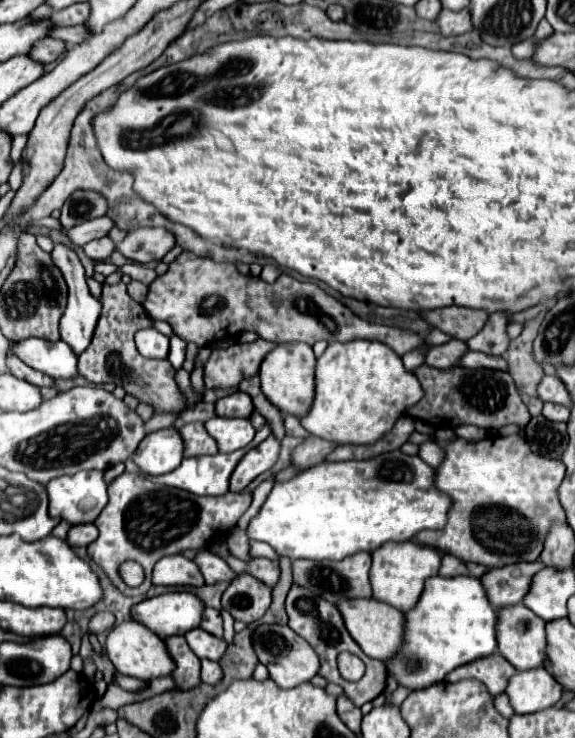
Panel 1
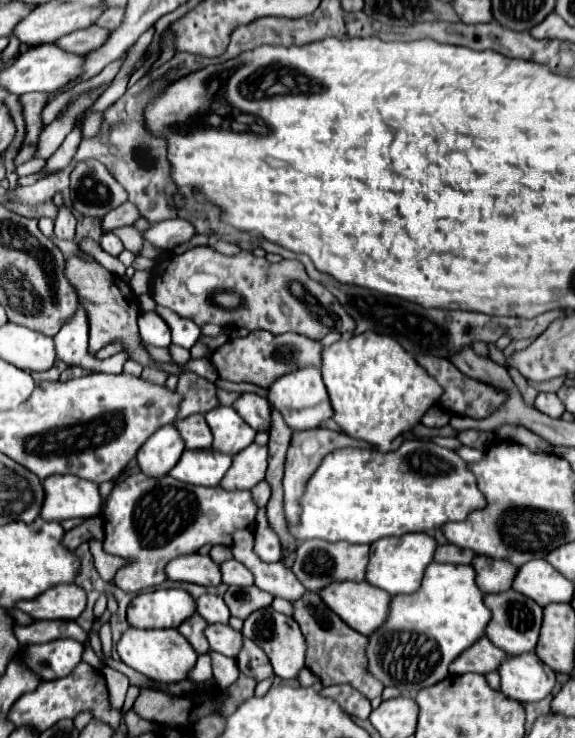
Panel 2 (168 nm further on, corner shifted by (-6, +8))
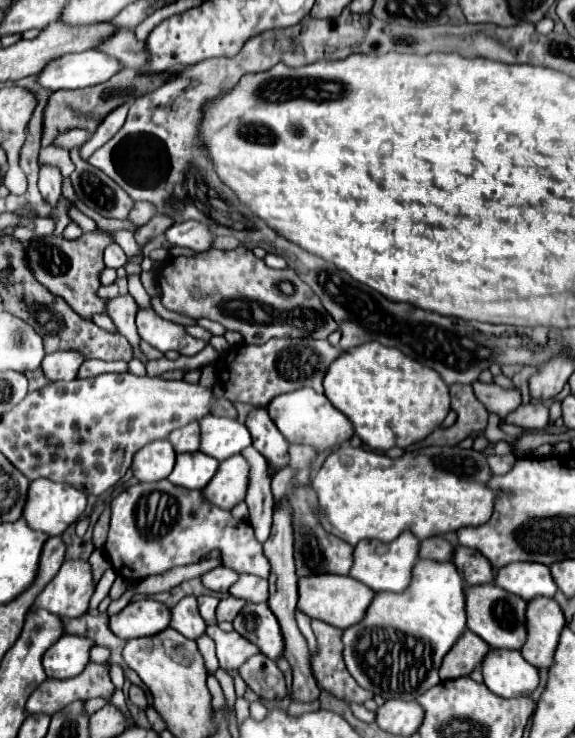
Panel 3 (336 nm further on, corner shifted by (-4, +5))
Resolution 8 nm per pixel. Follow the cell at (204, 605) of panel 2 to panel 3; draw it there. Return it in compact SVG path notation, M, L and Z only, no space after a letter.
M200 595L198 597L198 607L200 607L200 615L204 621L212 621L214 619L214 611L216 611L218 599L212 595Z

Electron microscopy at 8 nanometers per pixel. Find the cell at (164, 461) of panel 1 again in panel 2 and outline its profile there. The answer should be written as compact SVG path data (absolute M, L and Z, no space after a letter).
M174 424L162 426L138 450L140 470L152 478L168 474L184 452L184 440Z

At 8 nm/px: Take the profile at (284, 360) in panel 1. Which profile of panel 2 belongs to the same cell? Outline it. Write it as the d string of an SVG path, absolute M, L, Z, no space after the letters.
M306 366L296 372L288 372L272 382L268 388L268 400L274 408L280 410L284 416L286 424L292 430L308 430L308 428L318 428L320 422L332 416L332 406L326 394L326 386L322 382L322 374L318 366Z

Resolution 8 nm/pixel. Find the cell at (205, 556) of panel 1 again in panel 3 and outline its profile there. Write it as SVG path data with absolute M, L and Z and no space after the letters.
M240 575L240 579L230 587L230 593L248 603L268 601L268 581L254 575Z

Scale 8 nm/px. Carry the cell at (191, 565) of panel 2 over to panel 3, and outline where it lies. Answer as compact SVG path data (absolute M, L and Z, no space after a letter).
M216 567L216 569L208 571L206 575L202 575L204 587L208 587L212 591L222 591L222 593L226 593L230 589L230 585L234 585L234 581L238 581L238 573L234 573L228 567Z

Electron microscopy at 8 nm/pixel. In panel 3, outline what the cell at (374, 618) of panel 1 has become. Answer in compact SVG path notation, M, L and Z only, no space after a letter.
M324 573L318 577L298 579L298 609L302 609L302 613L310 615L312 619L320 619L338 629L348 629L350 625L362 621L372 599L374 599L374 591L352 577L338 577Z

